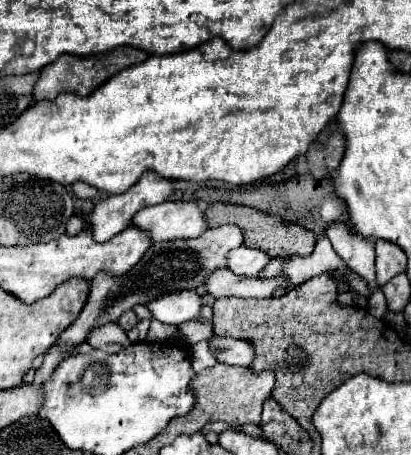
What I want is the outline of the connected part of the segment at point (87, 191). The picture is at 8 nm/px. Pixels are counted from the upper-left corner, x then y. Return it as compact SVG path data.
M75 182L73 184L73 192L75 192L75 196L79 196L79 198L93 198L93 196L97 196L97 188L95 186L89 186L89 184L85 184L85 182Z

